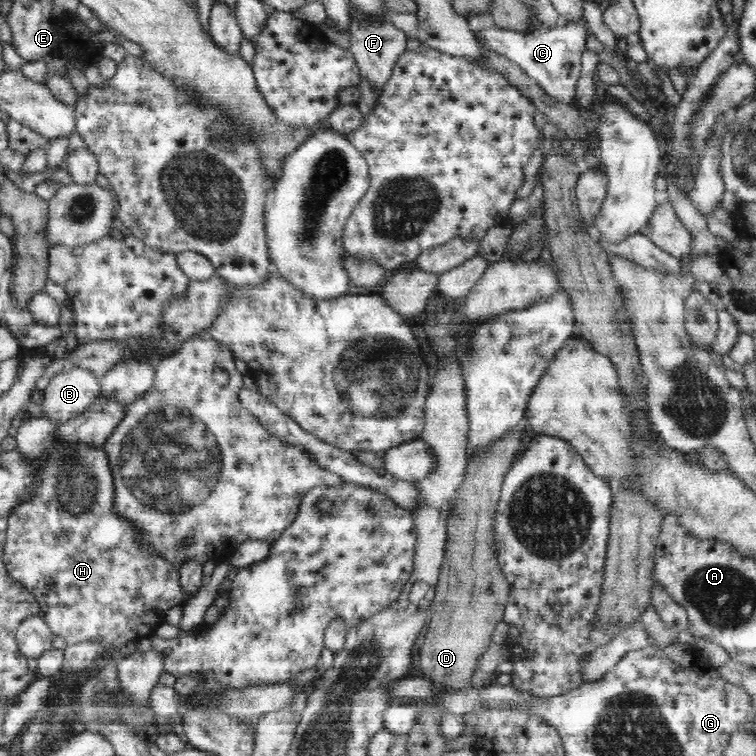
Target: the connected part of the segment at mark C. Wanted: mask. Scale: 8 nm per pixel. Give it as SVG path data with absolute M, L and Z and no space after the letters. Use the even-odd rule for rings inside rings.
M472 17L467 24L476 41L484 43L484 47L488 47L490 51L517 64L554 100L573 106L575 90L581 74L582 53L587 50L589 40L589 27L586 21L582 19L580 22L561 22L554 28L542 29L534 33L521 33L496 26L486 28L486 26L480 26L480 17Z

